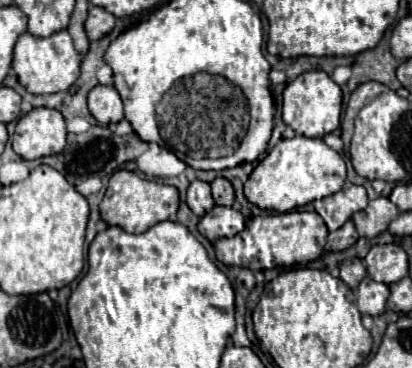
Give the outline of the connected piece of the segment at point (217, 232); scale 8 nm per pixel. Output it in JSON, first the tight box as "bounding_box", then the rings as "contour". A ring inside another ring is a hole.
{"bounding_box":[198,206,244,242],"contour":[[[214,206],[198,224],[198,230],[202,236],[206,236],[210,242],[218,238],[230,238],[244,230],[244,216],[226,206]]]}

